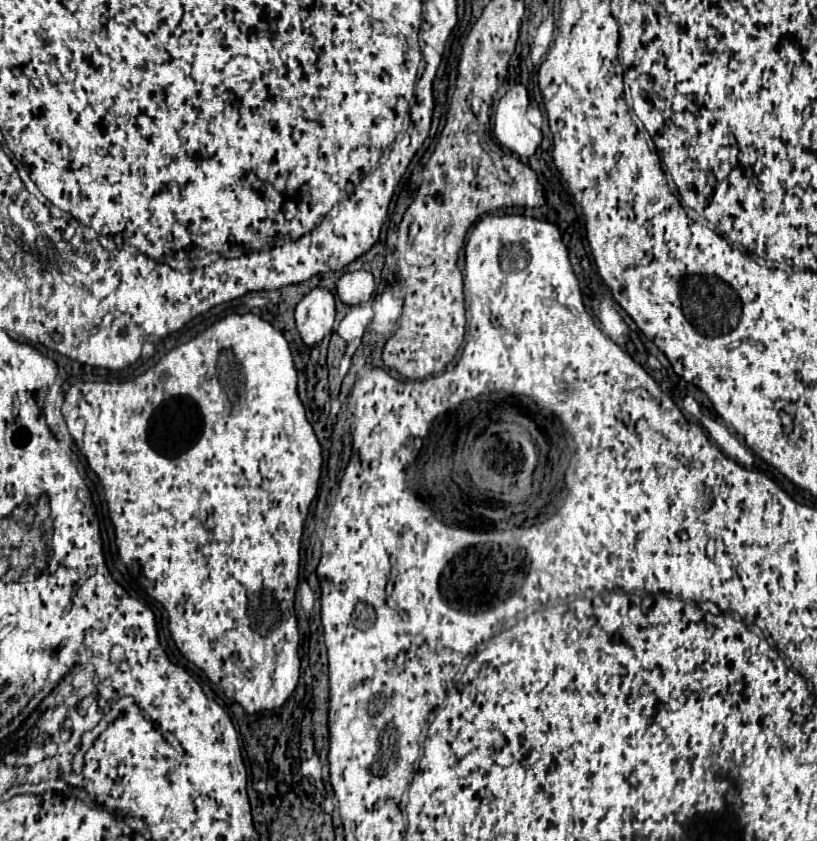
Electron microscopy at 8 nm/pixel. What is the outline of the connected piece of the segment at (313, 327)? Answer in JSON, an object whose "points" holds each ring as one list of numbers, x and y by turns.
{"points":[[313,289,295,307,295,317,305,347,317,347,333,331,335,297,327,289]]}

